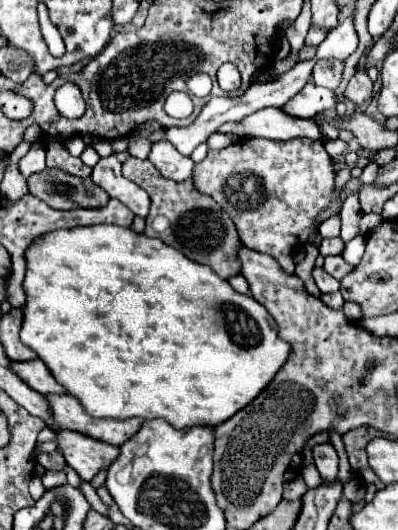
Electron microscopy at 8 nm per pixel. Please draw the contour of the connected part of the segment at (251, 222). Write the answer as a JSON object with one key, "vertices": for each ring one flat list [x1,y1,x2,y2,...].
{"vertices":[[245,138,237,140,235,144,219,150,219,152,207,152,205,160,195,164,193,176,195,186,199,192,209,194,235,222,239,238,245,246,257,252,265,252,273,256,281,268,287,274,295,272,295,252,301,250,309,236,317,230,317,216,325,212,325,208,341,200,345,202,351,194,361,190,361,180,351,178,341,190,335,188,335,166,329,158,325,146,321,140,309,140,309,138,293,138,293,140,267,140,267,138]]}

